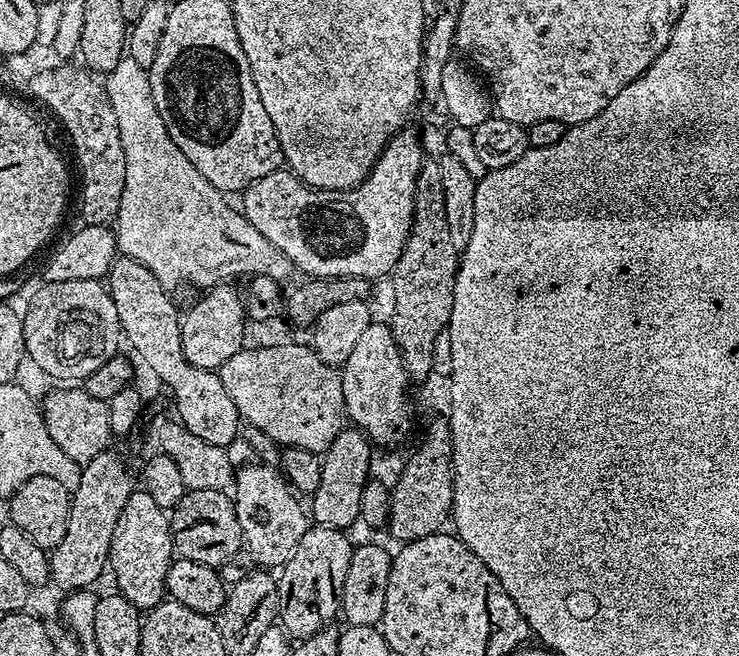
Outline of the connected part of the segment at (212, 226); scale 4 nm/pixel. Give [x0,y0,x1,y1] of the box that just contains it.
[102,58,294,290]

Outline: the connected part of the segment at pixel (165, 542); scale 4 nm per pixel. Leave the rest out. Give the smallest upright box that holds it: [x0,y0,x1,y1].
[110,490,173,610]

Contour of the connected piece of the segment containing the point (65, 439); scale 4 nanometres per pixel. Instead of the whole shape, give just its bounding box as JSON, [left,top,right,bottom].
[41,386,112,465]

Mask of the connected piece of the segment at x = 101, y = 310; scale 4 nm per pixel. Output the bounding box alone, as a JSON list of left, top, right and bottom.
[22,280,122,382]

